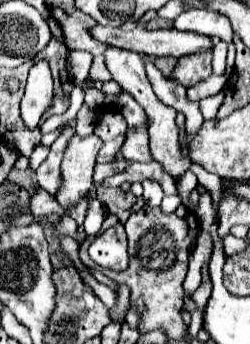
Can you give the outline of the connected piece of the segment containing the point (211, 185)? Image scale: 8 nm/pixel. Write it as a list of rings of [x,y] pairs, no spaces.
[[[196,163],[191,164],[190,170],[197,176],[198,183],[210,191],[213,210],[217,212],[217,208],[219,208],[219,202],[222,198],[222,179],[216,174],[206,171],[202,166]]]

